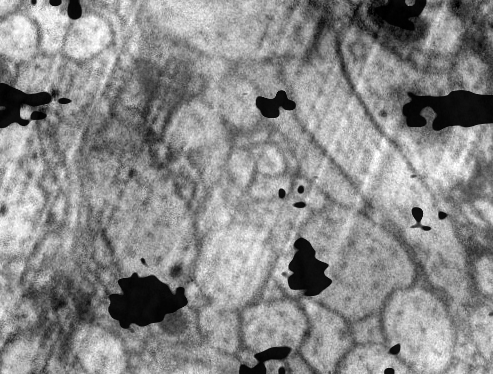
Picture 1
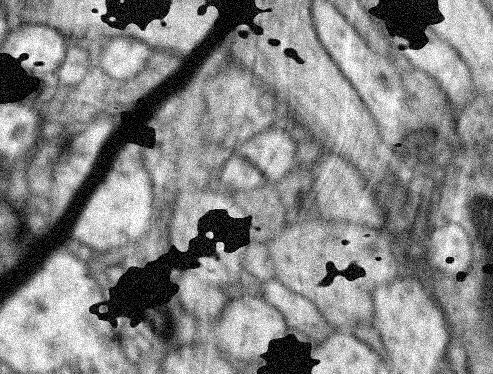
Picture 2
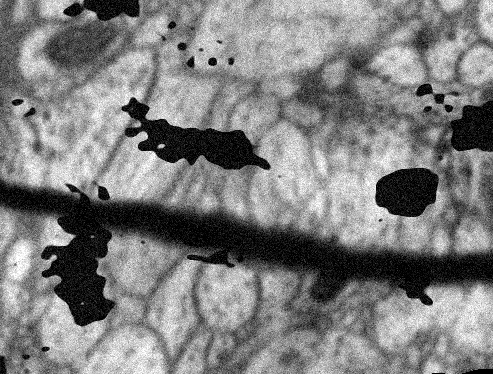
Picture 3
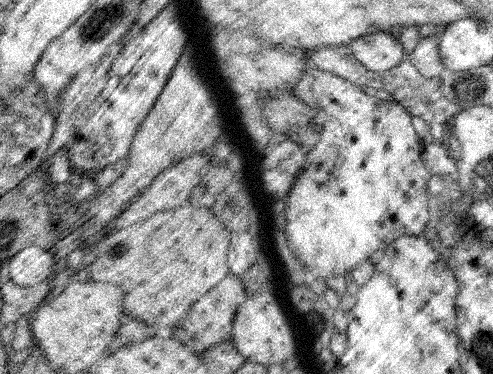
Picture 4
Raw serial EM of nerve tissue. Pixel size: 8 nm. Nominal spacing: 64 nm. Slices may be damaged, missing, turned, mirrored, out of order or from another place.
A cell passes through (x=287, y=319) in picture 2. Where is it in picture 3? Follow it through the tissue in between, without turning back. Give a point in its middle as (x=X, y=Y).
(x=172, y=311)

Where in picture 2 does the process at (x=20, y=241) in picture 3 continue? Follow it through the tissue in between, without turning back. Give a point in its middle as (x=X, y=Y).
(x=447, y=246)

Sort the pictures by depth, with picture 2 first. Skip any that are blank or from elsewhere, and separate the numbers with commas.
2, 4, 3, 1

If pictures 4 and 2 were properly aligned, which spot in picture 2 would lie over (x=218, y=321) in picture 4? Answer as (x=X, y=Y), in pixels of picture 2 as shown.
(x=297, y=317)

